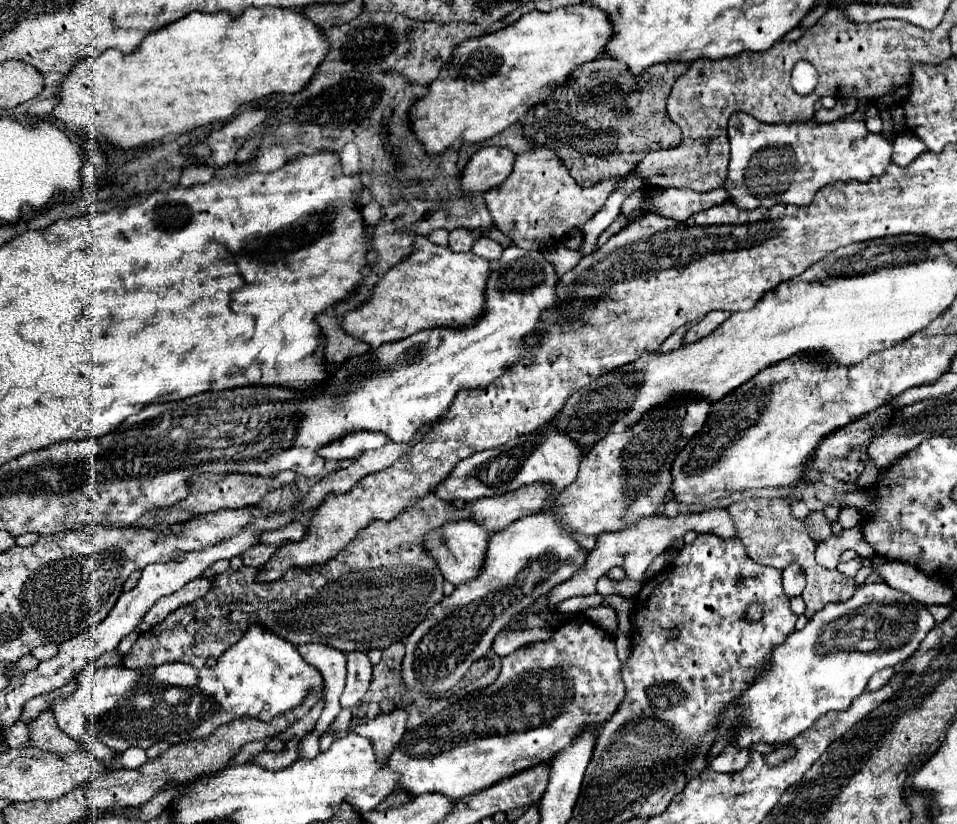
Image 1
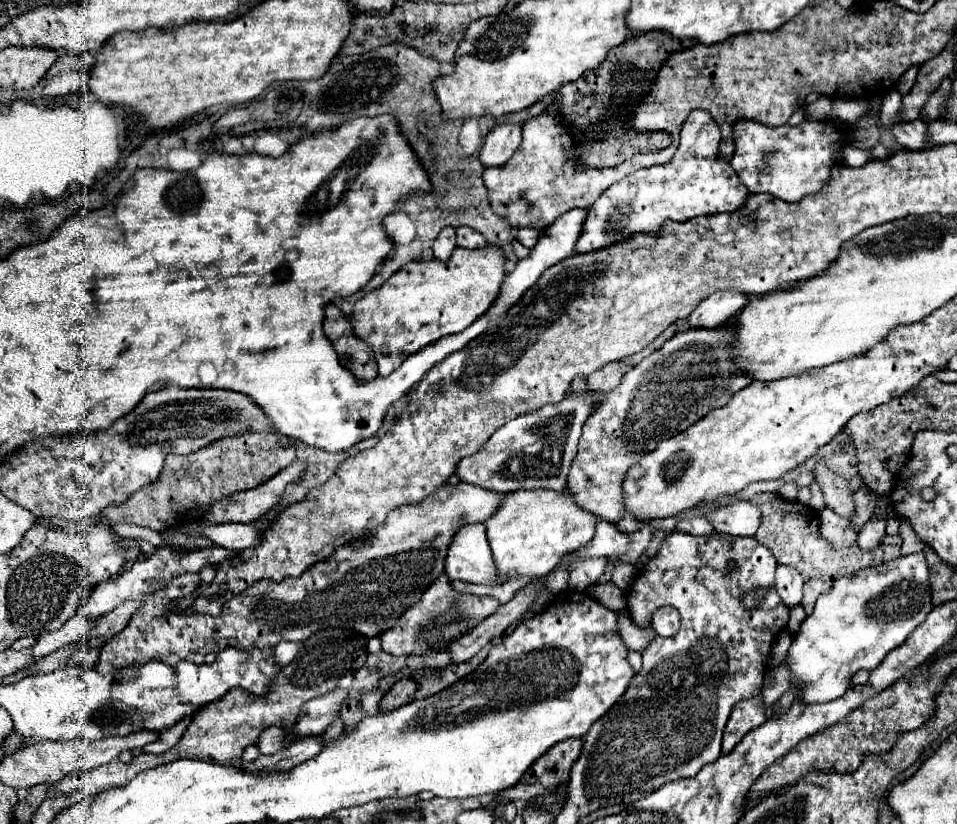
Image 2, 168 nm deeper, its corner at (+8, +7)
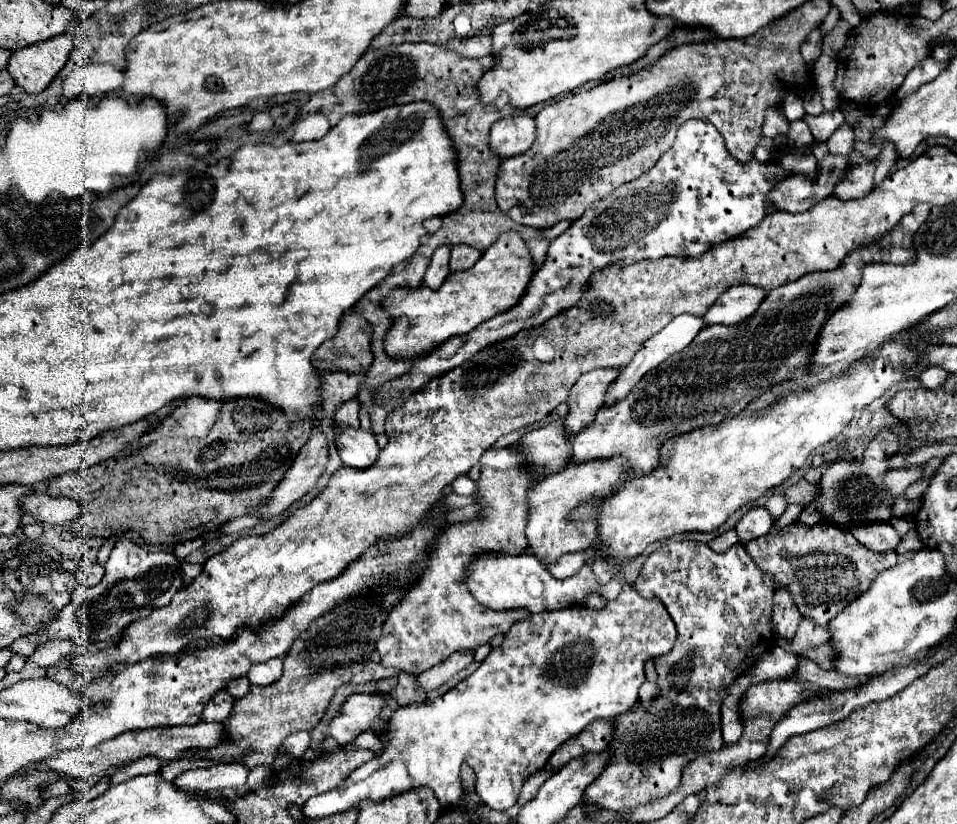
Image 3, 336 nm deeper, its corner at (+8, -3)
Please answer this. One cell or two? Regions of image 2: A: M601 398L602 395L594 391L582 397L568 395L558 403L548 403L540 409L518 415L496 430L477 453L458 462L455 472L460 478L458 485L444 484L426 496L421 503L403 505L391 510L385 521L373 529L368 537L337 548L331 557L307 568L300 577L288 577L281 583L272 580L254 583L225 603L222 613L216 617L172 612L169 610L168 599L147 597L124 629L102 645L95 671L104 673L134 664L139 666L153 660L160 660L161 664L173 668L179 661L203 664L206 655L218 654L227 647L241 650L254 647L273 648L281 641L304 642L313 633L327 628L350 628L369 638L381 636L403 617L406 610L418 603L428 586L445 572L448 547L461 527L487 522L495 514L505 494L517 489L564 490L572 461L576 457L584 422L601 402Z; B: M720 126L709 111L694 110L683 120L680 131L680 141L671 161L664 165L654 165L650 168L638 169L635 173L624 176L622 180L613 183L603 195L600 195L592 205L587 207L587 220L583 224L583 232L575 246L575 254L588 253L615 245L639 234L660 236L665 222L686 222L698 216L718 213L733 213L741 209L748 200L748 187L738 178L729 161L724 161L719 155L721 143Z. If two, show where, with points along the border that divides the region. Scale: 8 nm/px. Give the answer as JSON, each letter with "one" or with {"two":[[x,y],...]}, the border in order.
{"A":{"two":[[460,482],[477,484],[482,488],[504,494]]},"B":"one"}

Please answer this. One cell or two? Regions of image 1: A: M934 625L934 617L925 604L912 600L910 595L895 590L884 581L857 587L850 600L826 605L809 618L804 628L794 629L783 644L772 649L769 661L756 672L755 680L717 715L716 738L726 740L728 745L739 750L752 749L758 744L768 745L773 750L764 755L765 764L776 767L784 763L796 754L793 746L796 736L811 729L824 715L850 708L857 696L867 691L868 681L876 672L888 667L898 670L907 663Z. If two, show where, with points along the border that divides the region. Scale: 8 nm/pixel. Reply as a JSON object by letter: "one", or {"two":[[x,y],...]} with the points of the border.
{"A":"one"}

